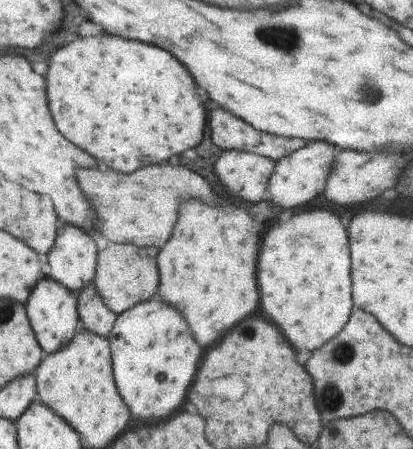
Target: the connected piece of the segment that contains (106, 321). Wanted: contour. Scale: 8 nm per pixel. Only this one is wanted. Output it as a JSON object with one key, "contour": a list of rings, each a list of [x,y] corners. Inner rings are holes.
{"contour":[[[88,283],[80,291],[79,312],[82,329],[108,338],[116,322],[116,313],[104,305],[94,283]]]}

